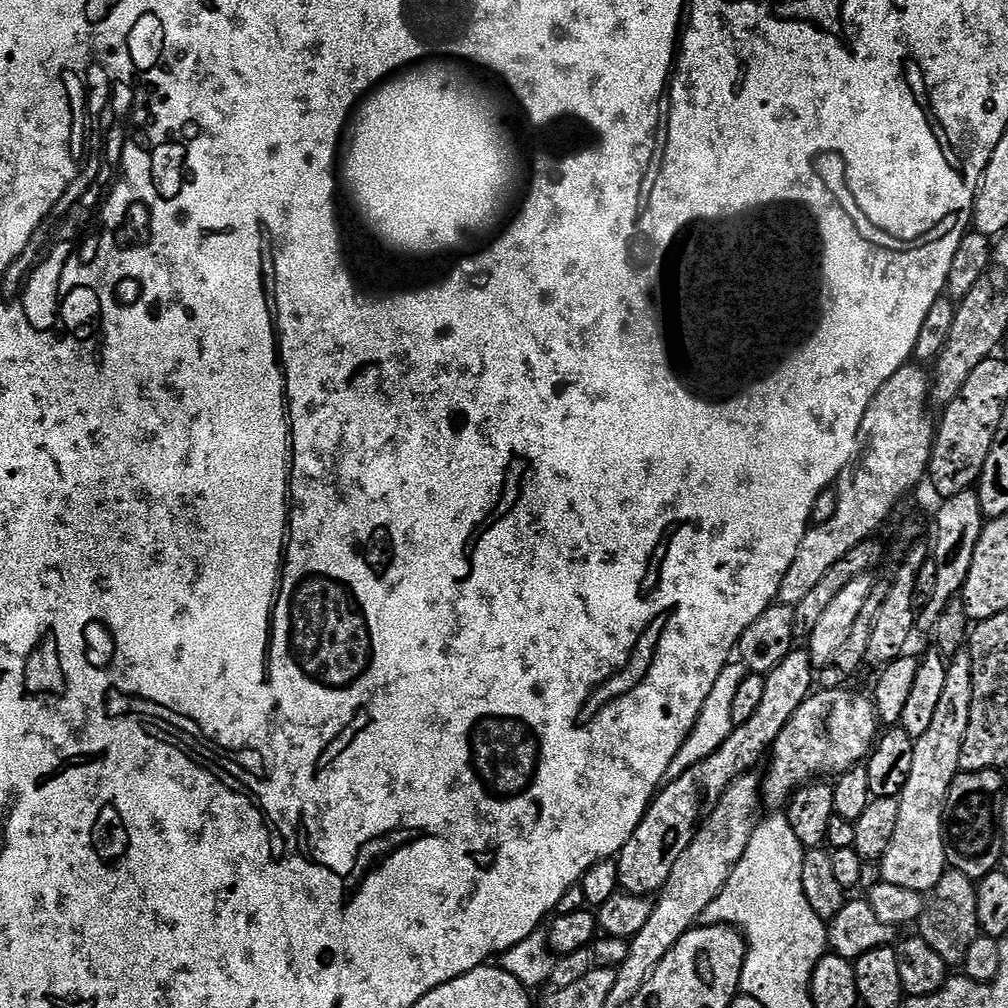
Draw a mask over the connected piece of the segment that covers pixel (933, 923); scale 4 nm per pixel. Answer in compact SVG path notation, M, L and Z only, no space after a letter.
M949 867L942 874L938 886L933 888L927 897L924 913L918 921L918 934L935 952L942 957L942 962L950 966L963 965L966 950L974 946L974 942L982 935L978 922L978 894L976 893L977 881L957 868Z

